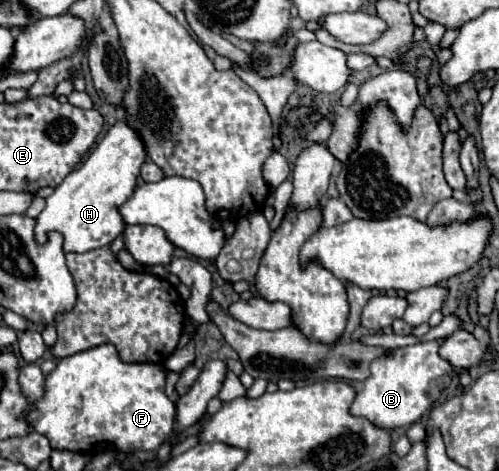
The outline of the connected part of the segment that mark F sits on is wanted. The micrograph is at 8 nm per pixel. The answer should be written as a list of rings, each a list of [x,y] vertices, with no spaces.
[[[101,344],[57,362],[57,368],[45,380],[45,396],[35,402],[35,410],[27,414],[27,422],[35,432],[47,436],[55,450],[95,454],[97,444],[103,444],[127,454],[153,452],[169,438],[175,424],[175,404],[165,394],[165,376],[161,364],[127,364],[121,362],[113,344]]]

